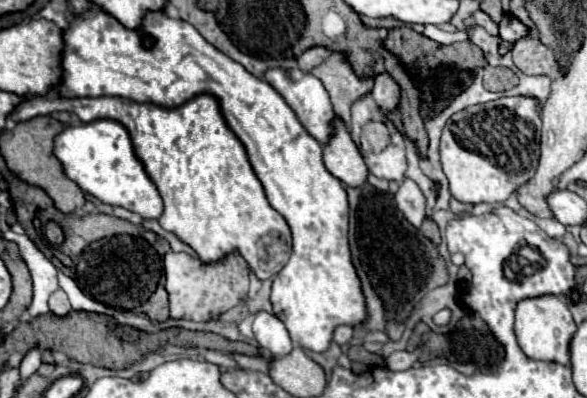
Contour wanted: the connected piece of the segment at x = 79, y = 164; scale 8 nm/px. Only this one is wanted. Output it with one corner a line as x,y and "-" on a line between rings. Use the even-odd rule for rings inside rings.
102,119
88,125
66,127
54,139
54,155
62,161
68,179
76,181
84,193
94,195
102,203
126,207
144,219
160,219
164,213
162,197
134,155
130,135
120,123

